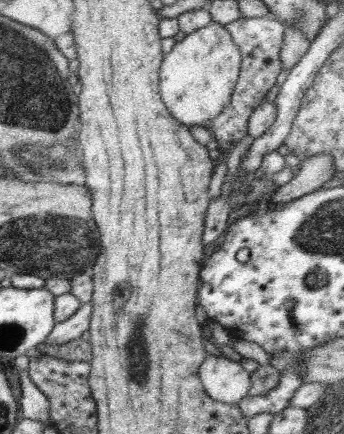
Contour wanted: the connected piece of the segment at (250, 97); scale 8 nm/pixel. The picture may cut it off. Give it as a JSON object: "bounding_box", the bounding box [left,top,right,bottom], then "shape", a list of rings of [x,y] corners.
{"bounding_box":[203,16,285,146],"shape":[[[241,16],[239,20],[226,24],[225,28],[240,50],[242,58],[240,73],[225,112],[206,121],[203,126],[216,136],[216,141],[222,146],[227,146],[247,135],[248,120],[252,111],[266,99],[267,93],[274,87],[276,78],[283,69],[279,55],[285,32],[284,24],[274,17]]]}

